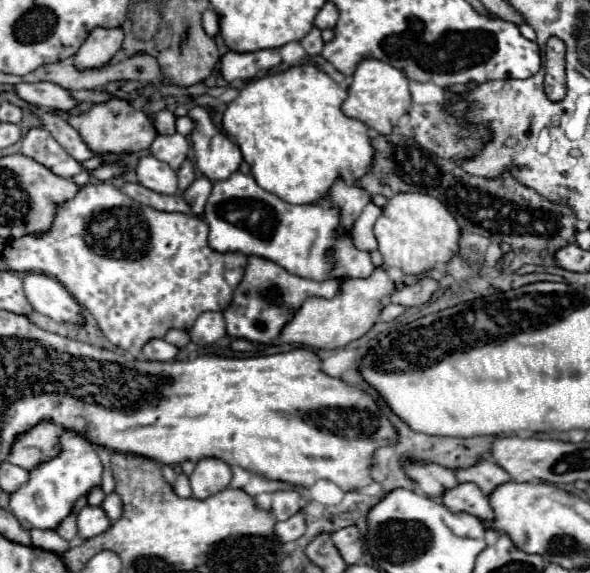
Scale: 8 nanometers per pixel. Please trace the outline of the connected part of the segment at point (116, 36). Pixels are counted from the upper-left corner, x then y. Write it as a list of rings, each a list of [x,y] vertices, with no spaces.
[[[97,27],[89,33],[87,41],[81,45],[77,51],[73,63],[79,69],[93,69],[93,67],[103,67],[111,61],[111,57],[119,51],[123,43],[123,29],[103,29]]]

